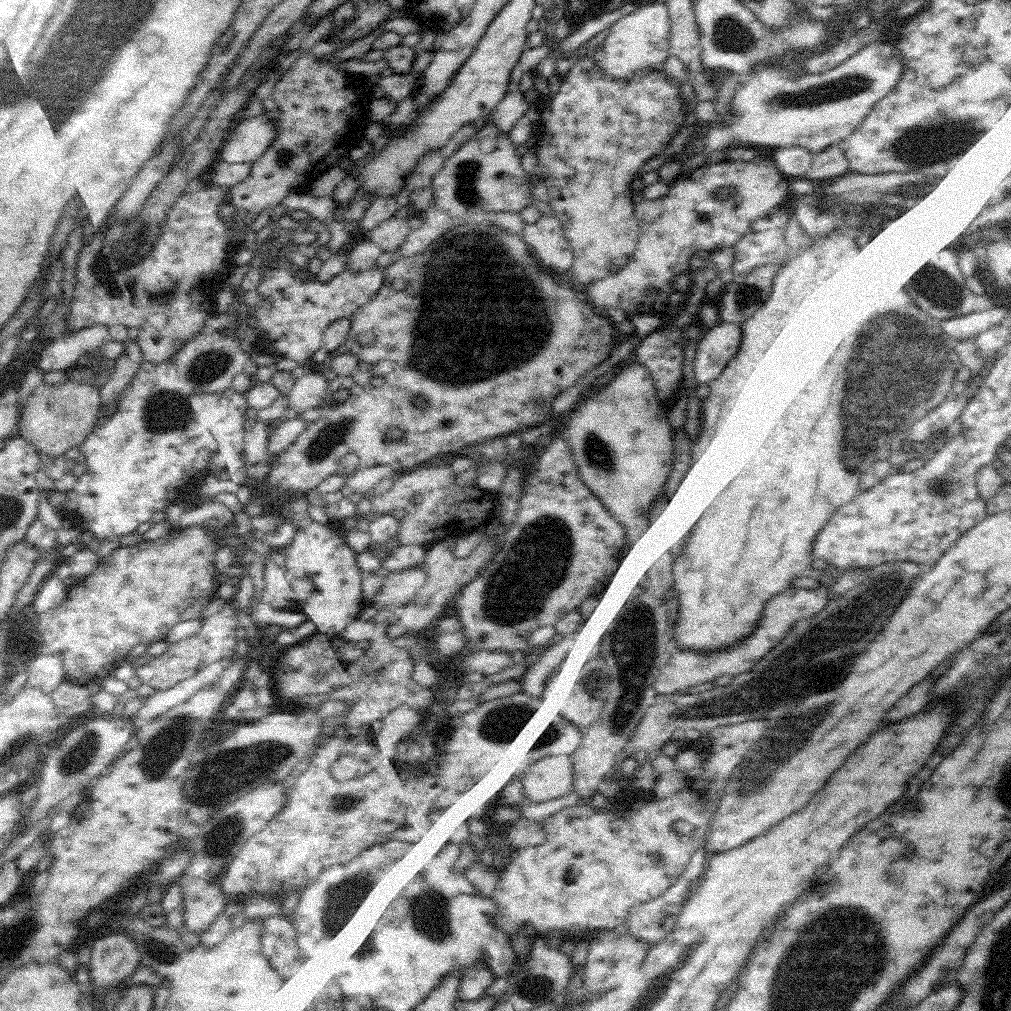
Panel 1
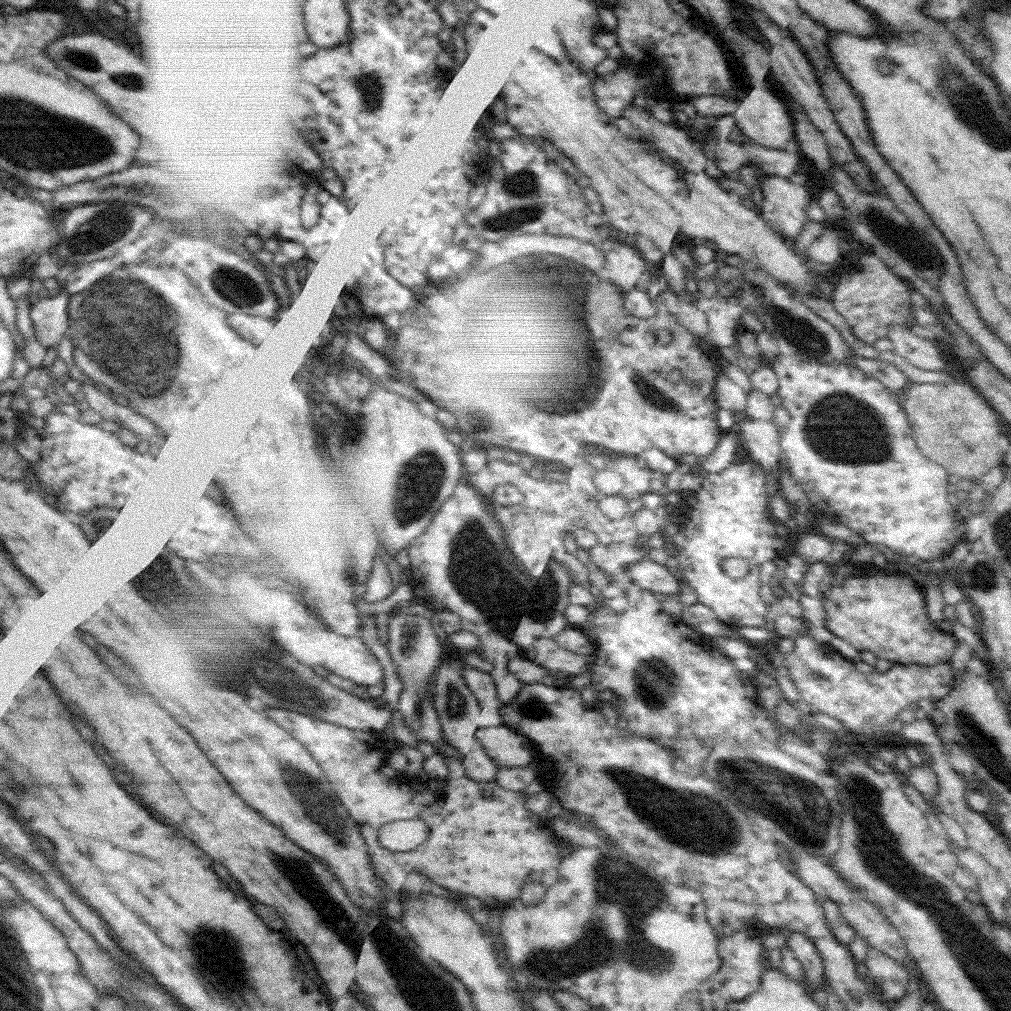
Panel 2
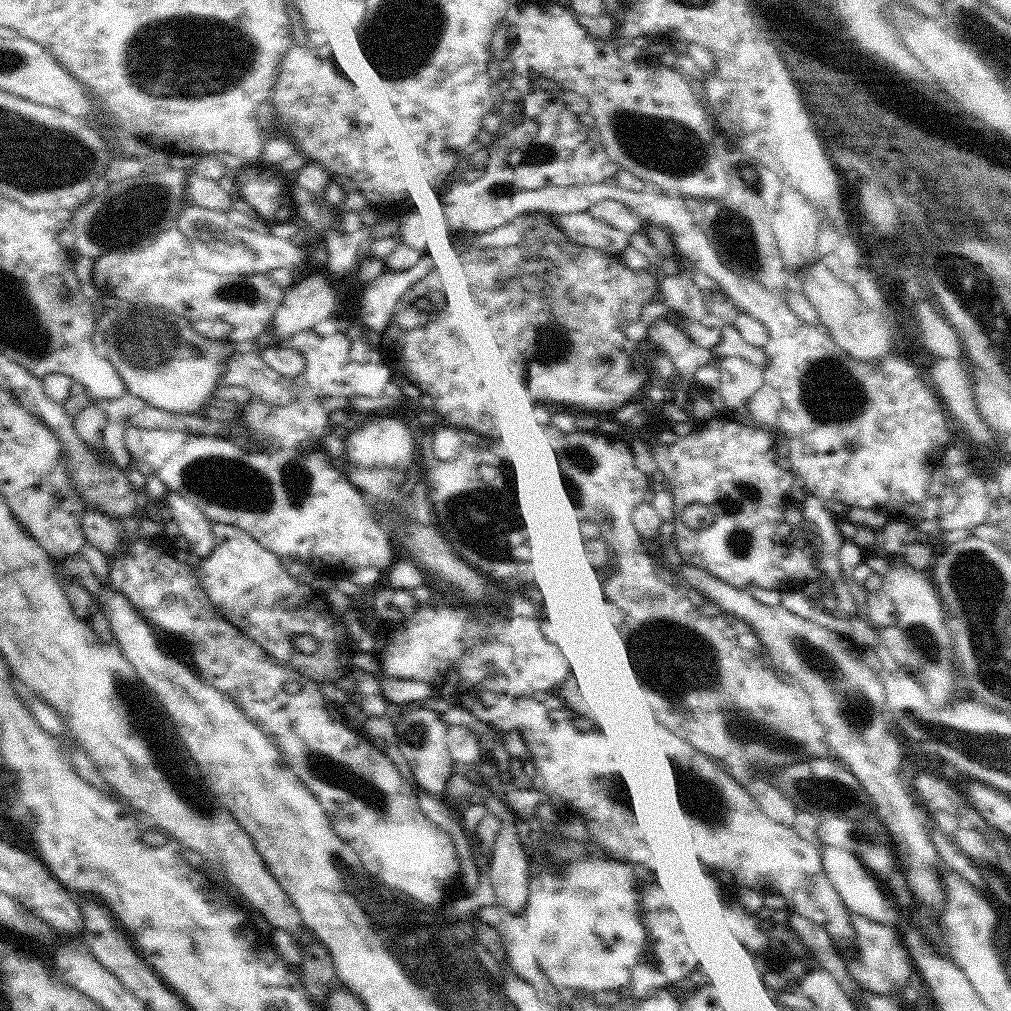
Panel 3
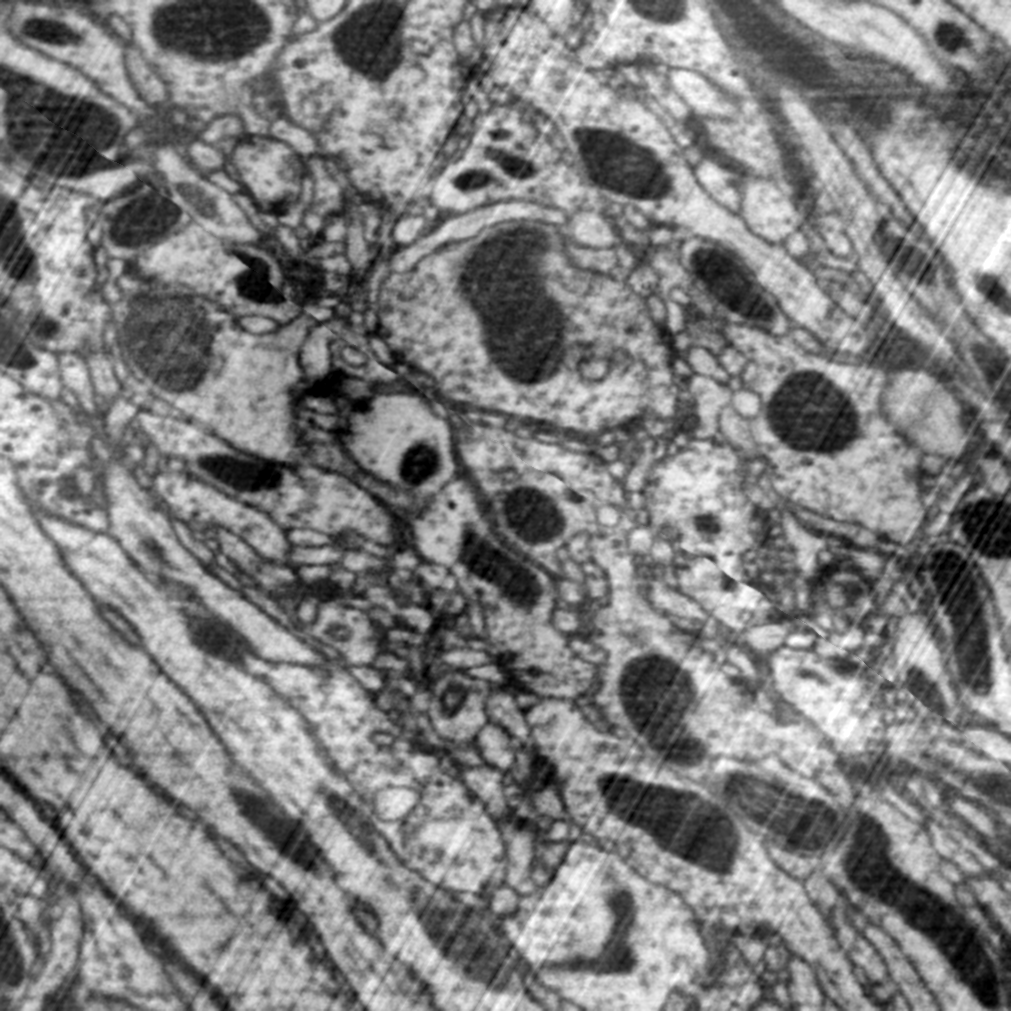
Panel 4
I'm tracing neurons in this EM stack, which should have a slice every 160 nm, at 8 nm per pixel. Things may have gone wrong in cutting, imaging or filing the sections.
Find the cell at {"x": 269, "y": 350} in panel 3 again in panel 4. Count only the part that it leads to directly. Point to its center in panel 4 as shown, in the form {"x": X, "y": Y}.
{"x": 315, "y": 356}

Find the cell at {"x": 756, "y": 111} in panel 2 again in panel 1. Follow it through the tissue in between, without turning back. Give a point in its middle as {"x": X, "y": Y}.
{"x": 250, "y": 138}

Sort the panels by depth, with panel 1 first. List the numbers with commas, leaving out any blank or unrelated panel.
1, 2, 4, 3

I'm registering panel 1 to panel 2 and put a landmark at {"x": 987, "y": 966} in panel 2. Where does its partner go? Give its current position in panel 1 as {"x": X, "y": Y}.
{"x": 15, "y": 930}

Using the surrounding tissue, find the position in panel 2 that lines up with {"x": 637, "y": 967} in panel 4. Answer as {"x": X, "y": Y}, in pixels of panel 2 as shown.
{"x": 648, "y": 959}

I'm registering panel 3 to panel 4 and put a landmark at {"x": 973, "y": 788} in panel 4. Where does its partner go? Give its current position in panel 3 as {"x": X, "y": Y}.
{"x": 972, "y": 761}

